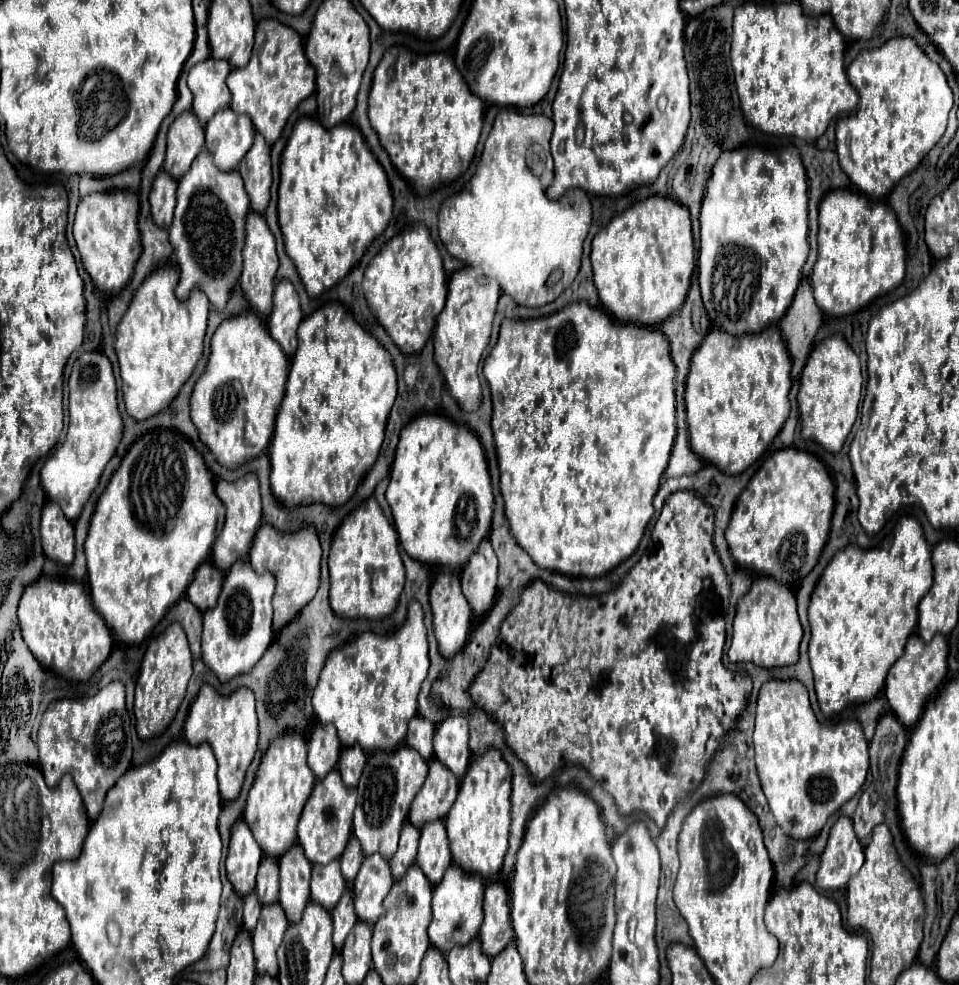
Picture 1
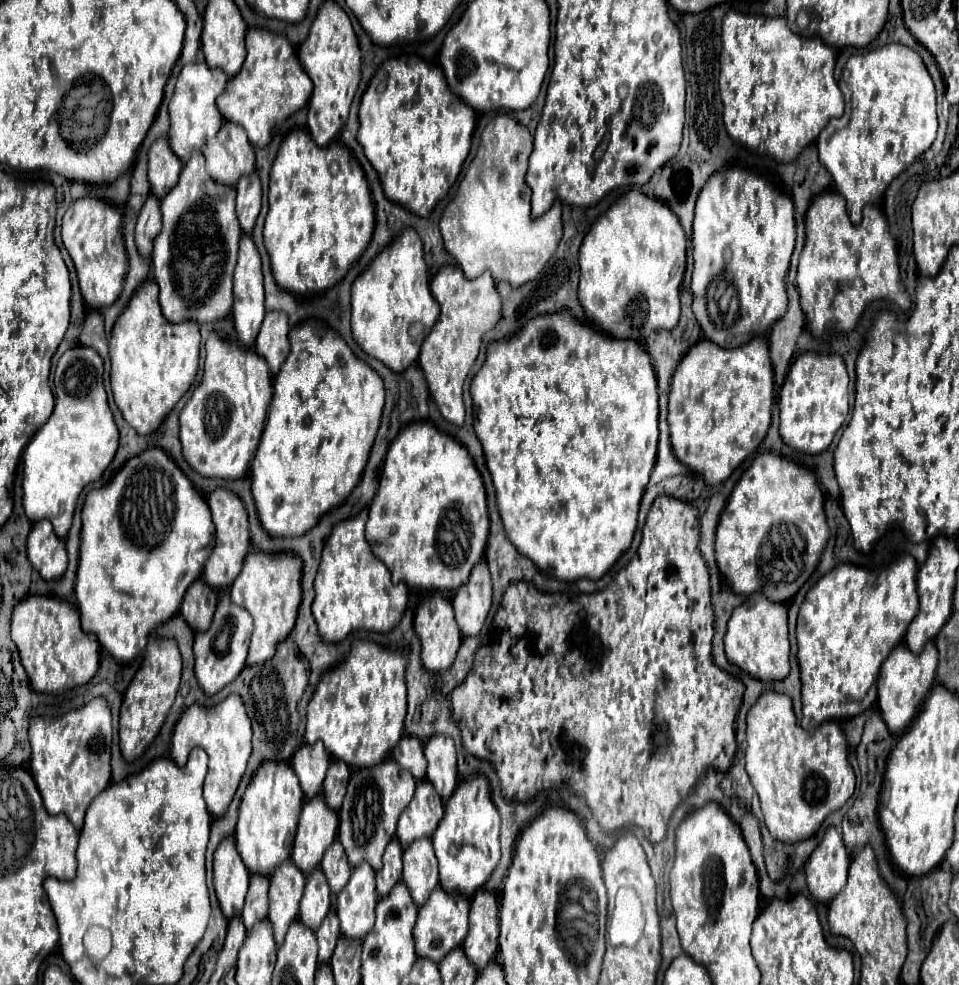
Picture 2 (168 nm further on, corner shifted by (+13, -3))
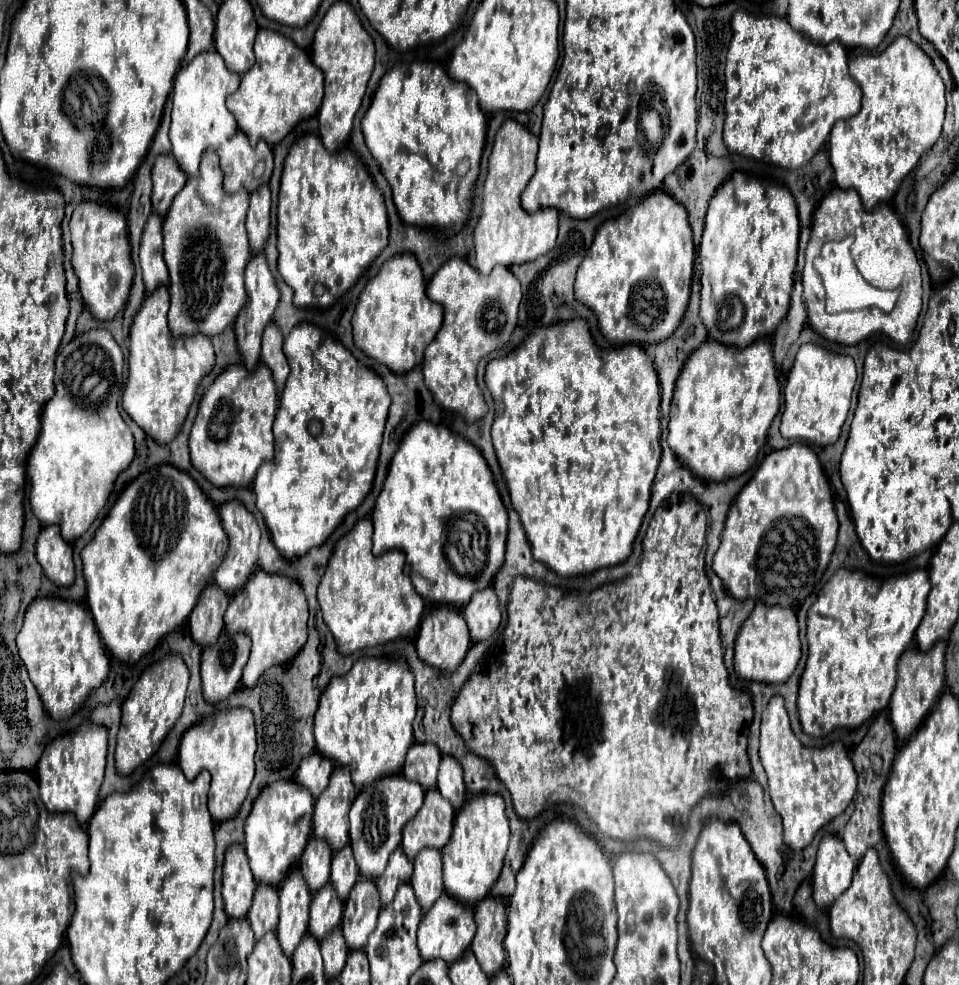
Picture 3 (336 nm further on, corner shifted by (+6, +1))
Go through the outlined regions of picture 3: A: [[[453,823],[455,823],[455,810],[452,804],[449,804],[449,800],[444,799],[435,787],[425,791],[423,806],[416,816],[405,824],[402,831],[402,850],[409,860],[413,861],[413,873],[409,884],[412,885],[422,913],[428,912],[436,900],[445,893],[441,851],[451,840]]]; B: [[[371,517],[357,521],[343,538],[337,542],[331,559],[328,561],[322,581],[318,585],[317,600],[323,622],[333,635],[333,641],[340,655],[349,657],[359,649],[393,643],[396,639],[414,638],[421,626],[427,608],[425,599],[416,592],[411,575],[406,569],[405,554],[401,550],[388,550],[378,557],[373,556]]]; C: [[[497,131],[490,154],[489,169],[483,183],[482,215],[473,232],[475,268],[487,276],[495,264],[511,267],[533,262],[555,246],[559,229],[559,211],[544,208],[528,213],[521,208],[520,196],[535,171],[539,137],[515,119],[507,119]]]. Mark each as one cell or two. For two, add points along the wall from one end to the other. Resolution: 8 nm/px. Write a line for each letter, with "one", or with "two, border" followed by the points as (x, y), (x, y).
A: two, border (440, 851), (434, 847), (426, 847), (413, 860)
B: one
C: one

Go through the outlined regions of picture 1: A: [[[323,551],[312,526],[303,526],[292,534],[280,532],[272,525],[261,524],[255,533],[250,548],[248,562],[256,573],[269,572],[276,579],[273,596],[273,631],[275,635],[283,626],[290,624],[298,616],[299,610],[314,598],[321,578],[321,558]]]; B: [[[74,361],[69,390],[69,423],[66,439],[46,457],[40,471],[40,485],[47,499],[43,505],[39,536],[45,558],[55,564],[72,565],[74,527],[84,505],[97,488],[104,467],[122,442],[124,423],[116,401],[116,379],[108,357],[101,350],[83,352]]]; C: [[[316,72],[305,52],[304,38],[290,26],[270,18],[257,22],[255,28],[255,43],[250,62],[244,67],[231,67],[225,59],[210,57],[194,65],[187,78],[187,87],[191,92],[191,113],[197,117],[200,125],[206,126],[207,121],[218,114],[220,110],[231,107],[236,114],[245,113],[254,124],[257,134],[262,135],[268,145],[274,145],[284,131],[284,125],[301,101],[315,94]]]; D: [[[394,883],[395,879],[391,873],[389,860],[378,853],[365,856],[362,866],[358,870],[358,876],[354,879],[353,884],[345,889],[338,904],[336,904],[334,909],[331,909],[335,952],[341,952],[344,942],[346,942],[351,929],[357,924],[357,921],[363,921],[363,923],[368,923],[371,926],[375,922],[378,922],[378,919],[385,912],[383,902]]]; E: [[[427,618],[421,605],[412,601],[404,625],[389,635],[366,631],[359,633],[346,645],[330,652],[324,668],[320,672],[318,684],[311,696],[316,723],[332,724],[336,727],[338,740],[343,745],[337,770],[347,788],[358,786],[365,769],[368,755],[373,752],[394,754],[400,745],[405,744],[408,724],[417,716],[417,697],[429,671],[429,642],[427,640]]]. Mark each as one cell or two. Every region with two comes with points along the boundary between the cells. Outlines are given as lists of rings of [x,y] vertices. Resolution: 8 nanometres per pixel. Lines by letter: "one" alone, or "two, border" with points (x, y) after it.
A: one
B: two, border (47, 500), (52, 500), (72, 524)
C: two, border (233, 67), (227, 74), (225, 81), (230, 92), (229, 106)
D: two, border (349, 886), (352, 893), (353, 911), (358, 920)
E: two, border (343, 748), (351, 744), (357, 744), (369, 753)

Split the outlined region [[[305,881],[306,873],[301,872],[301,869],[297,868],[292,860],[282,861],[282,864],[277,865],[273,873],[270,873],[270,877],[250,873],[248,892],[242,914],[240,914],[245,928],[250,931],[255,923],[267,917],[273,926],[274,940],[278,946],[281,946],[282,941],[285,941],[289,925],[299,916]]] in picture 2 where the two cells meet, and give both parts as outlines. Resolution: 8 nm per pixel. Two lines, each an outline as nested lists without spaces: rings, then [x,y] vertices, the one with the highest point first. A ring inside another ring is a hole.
[[[292,860],[282,861],[269,877],[268,915],[278,946],[285,941],[292,920],[299,916],[300,900],[305,887],[306,873]]]
[[[250,873],[248,892],[240,914],[248,931],[268,915],[269,885],[269,877]]]

